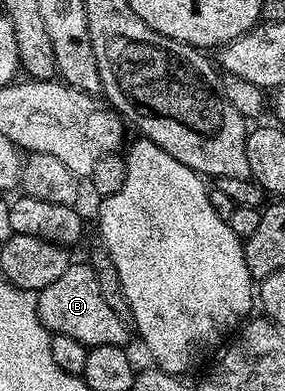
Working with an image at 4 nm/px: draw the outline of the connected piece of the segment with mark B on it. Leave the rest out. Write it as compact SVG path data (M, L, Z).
M87 261L72 262L57 281L38 292L37 298L39 320L52 335L73 337L73 341L81 341L88 349L101 345L123 347L126 344L129 327L109 309L108 302L101 295L94 270Z

